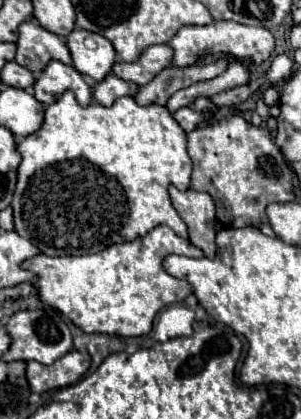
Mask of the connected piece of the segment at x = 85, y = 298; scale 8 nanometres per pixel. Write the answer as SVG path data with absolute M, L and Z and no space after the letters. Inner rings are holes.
M157 225L143 237L111 245L95 255L47 257L39 253L23 261L21 267L35 273L39 299L61 311L85 333L139 337L151 331L151 321L163 307L181 303L193 293L189 283L165 273L163 259L171 253L203 257L199 247L181 239L167 225Z

